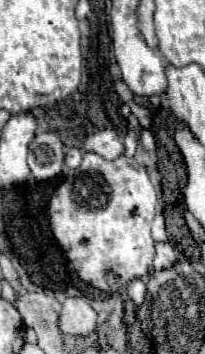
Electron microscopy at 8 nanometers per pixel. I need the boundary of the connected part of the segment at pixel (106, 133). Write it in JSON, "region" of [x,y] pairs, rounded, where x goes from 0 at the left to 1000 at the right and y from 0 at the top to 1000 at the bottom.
{"region":[[[493,364],[463,381],[434,381],[405,415],[415,427],[463,427],[512,449],[571,449],[580,438],[610,432],[600,398],[561,364]]]}

